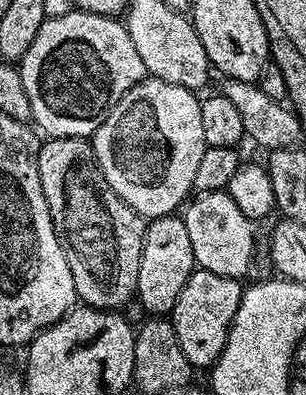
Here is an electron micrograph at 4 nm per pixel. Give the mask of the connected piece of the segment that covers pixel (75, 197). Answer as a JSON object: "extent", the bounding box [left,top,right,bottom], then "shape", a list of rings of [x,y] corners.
{"extent":[39,138,147,311],"shape":[[[51,138],[47,142],[44,141],[39,148],[39,175],[41,176],[41,192],[45,192],[45,204],[49,208],[49,216],[53,220],[53,228],[57,232],[57,240],[65,252],[65,260],[69,264],[69,272],[73,272],[76,299],[82,305],[96,306],[98,310],[118,311],[123,308],[119,306],[125,305],[130,298],[132,301],[136,297],[137,268],[141,268],[141,248],[143,247],[143,237],[147,231],[147,222],[143,215],[133,208],[129,208],[129,204],[125,204],[125,200],[121,200],[121,196],[117,196],[117,192],[113,192],[113,188],[109,188],[109,184],[95,159],[91,143],[86,138]]]}

